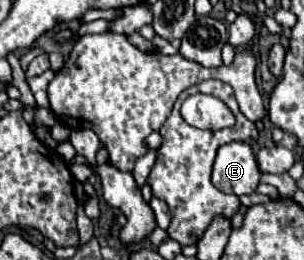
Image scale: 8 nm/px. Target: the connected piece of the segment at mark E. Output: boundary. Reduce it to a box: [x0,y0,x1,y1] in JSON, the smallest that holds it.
[212,142,260,194]

